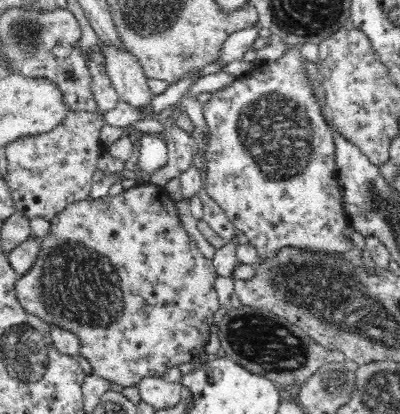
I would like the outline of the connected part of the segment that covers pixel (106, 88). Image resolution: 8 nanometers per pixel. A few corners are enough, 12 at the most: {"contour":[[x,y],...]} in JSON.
{"contour":[[99,47],[93,62],[92,74],[92,92],[103,112],[114,111],[117,91],[105,74]]}

